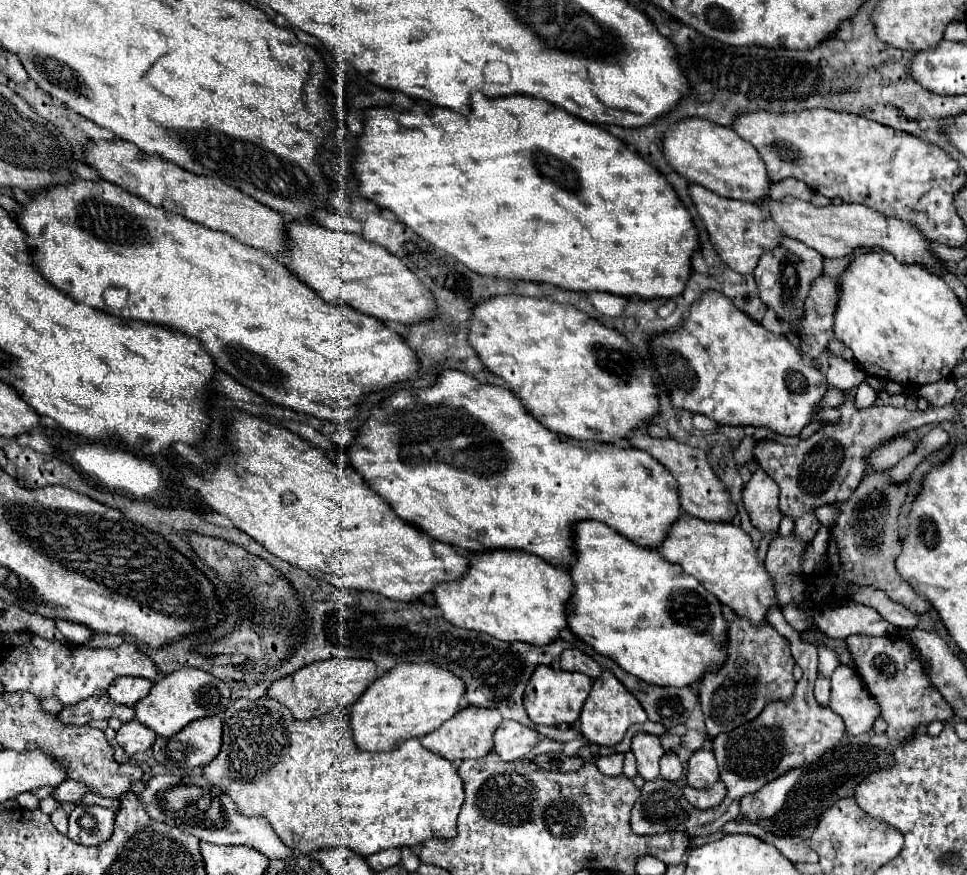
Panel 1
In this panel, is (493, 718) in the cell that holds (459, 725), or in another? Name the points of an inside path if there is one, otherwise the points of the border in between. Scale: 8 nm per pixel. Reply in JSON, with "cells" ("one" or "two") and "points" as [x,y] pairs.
{"cells":"one","points":[[477,725]]}

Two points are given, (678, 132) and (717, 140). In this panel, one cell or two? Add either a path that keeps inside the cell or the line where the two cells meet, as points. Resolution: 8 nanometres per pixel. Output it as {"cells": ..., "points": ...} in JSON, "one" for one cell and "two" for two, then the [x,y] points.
{"cells":"one","points":[[707,131]]}

